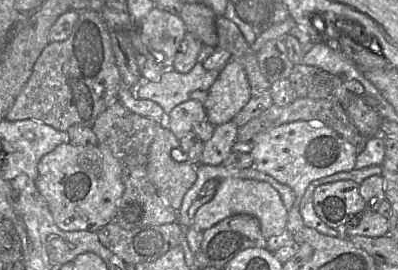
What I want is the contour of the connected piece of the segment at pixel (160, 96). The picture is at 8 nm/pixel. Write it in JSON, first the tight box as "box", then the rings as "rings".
{"box":[132,62,219,114],"rings":[[[197,62],[188,73],[165,69],[159,81],[141,81],[132,90],[138,98],[157,103],[169,114],[174,107],[189,100],[193,91],[208,91],[219,72],[206,70],[201,62]]]}

